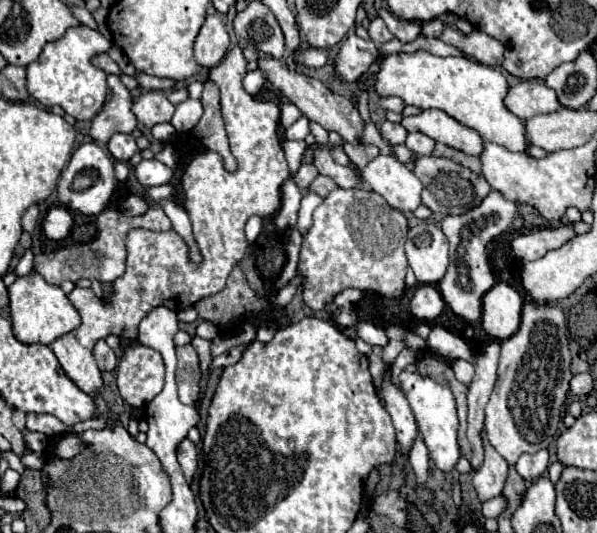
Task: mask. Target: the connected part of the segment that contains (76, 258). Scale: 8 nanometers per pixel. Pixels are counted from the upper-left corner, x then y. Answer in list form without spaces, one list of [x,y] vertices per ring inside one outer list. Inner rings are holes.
[[[153,205],[145,215],[141,217],[127,217],[115,209],[105,209],[99,219],[97,219],[97,229],[99,237],[93,243],[87,245],[69,245],[63,249],[57,249],[55,253],[41,253],[35,255],[35,269],[39,271],[41,277],[45,277],[47,283],[51,285],[61,285],[65,279],[77,283],[79,279],[97,279],[101,283],[113,283],[125,273],[125,259],[127,259],[127,249],[125,249],[125,239],[131,229],[147,229],[147,231],[169,231],[171,221],[159,209]]]

